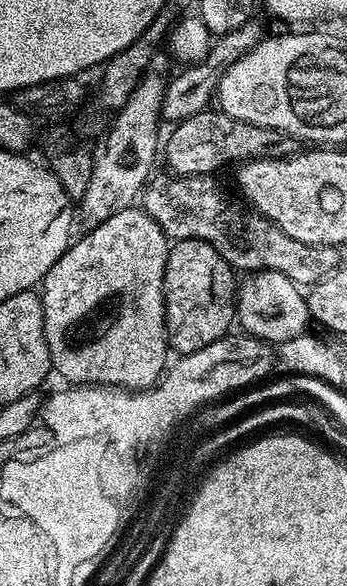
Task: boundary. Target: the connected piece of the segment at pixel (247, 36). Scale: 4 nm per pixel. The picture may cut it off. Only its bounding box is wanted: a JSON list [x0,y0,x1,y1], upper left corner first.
[162,21,262,124]

